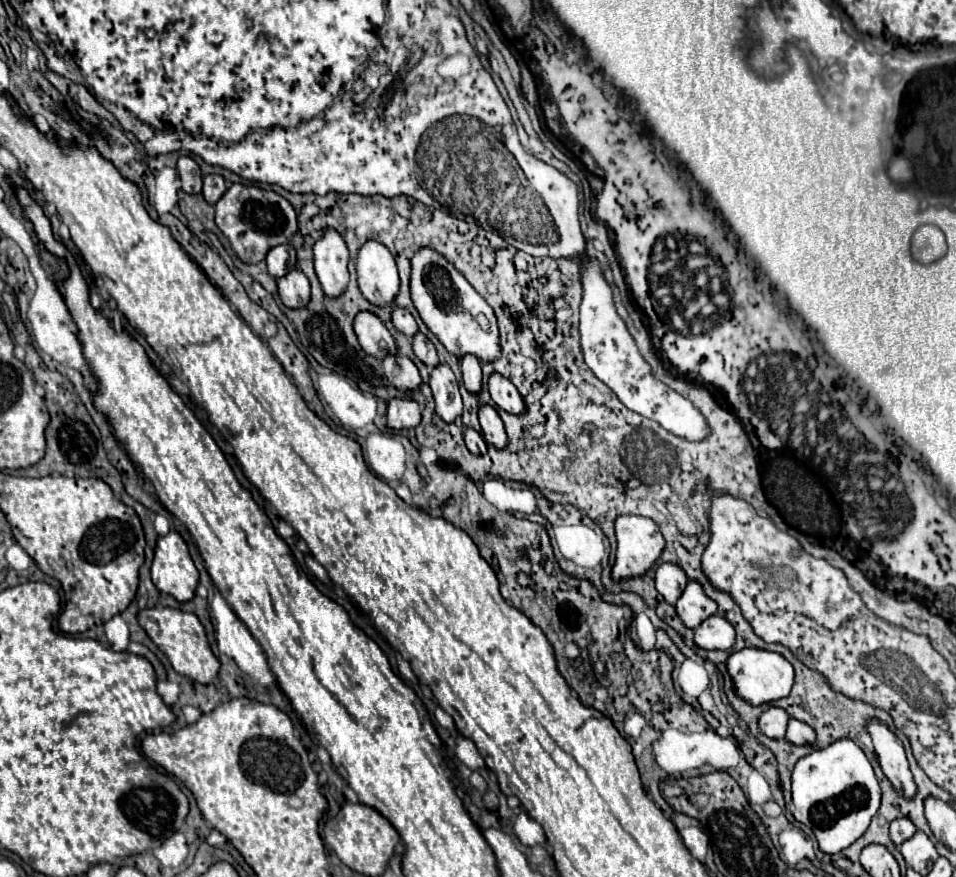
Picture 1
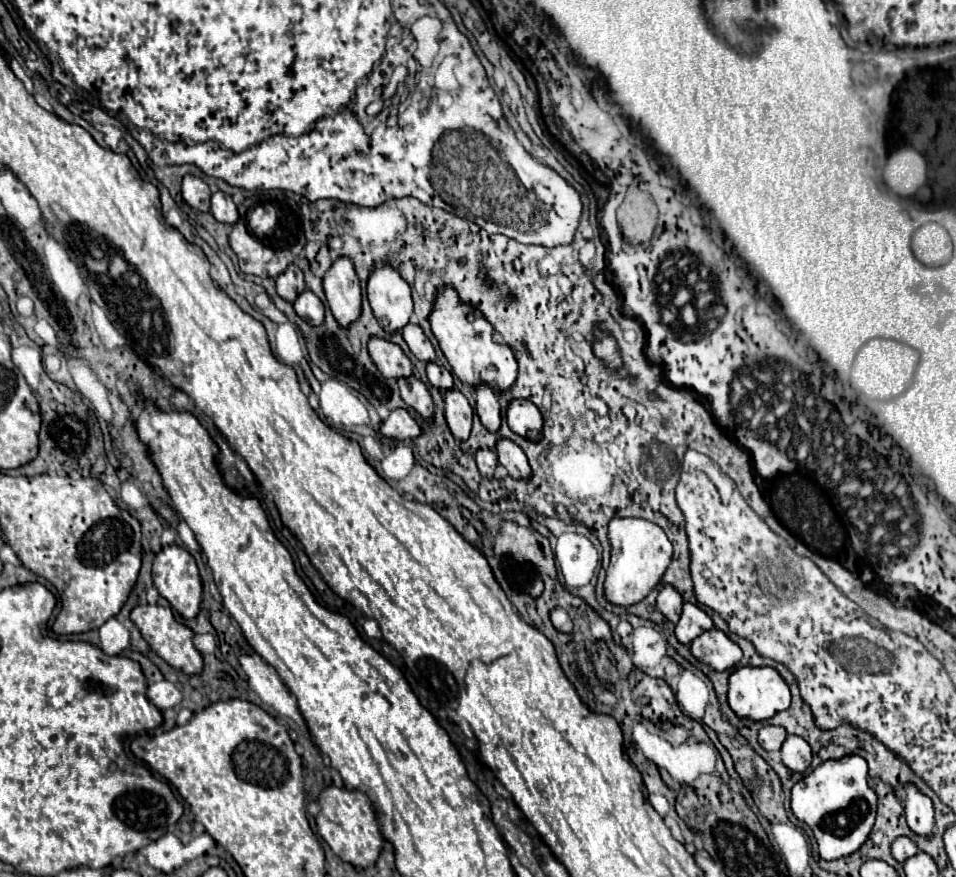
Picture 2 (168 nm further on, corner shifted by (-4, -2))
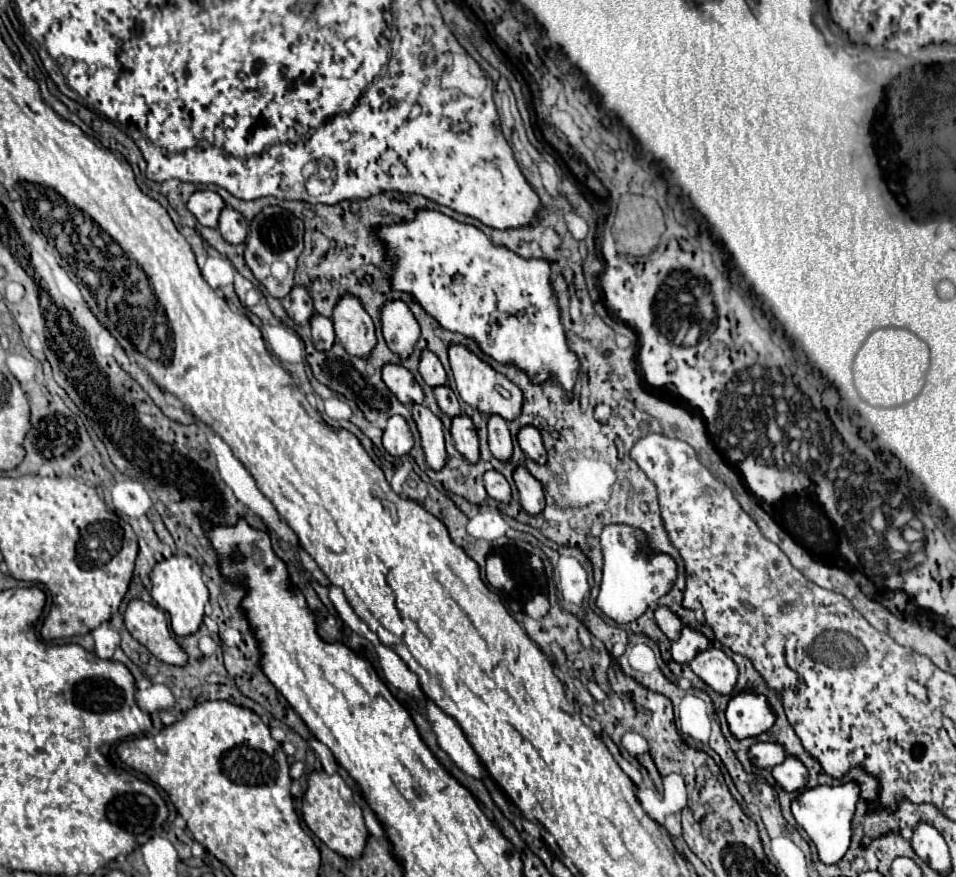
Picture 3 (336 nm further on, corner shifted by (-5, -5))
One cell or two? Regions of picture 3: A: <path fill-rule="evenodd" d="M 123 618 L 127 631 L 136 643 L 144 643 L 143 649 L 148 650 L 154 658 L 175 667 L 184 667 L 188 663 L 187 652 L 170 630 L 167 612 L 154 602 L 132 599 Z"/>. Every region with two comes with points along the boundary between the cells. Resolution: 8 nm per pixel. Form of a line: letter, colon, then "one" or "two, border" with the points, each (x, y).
A: one

